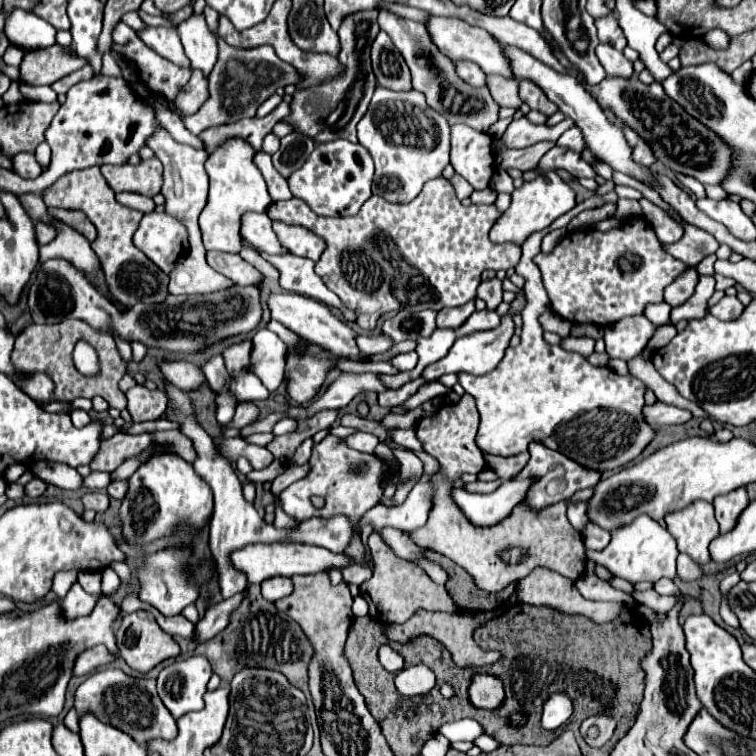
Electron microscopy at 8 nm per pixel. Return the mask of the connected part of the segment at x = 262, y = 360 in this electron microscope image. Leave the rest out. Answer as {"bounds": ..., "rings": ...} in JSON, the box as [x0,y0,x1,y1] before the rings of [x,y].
{"bounds":[250,328,288,393],"rings":[[[260,328],[252,340],[252,362],[250,370],[258,374],[270,393],[276,392],[286,370],[288,348],[286,344],[268,328]]]}

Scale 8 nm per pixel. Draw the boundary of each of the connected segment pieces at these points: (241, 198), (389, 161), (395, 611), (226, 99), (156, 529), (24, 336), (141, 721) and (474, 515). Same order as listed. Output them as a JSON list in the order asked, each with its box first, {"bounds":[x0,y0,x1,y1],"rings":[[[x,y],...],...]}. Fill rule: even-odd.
[{"bounds":[200,138,272,254],"rings":[[[234,138],[218,146],[210,158],[206,160],[206,172],[210,178],[210,194],[208,204],[200,214],[200,230],[206,250],[220,250],[238,254],[242,250],[242,236],[240,236],[240,218],[246,212],[266,212],[272,204],[272,198],[266,190],[266,182],[260,170],[254,166],[252,150],[246,142]]]},{"bounds":[358,86,450,204],"rings":[[[378,86],[366,114],[358,122],[358,142],[370,152],[370,156],[372,156],[372,160],[376,164],[372,194],[382,196],[388,202],[404,204],[404,202],[410,202],[412,198],[418,196],[424,182],[428,182],[432,178],[438,178],[442,174],[444,166],[448,164],[450,126],[448,126],[448,122],[446,122],[446,118],[442,114],[438,114],[436,110],[432,110],[426,104],[424,94],[420,94],[418,90],[392,92],[388,88]]]},{"bounds":[360,532,458,623],"rings":[[[378,532],[370,534],[368,546],[372,550],[376,570],[374,576],[364,584],[364,588],[360,588],[360,594],[370,604],[370,616],[374,616],[380,622],[404,623],[419,609],[451,614],[458,612],[450,592],[444,586],[432,584],[430,578],[412,562],[396,558],[396,554],[392,554],[392,548],[386,542],[382,542]]]},{"bounds":[182,38,304,134],"rings":[[[218,38],[218,60],[210,72],[210,98],[196,114],[184,116],[182,122],[192,134],[200,134],[202,130],[208,130],[212,126],[254,118],[258,106],[264,100],[268,100],[278,86],[300,84],[300,82],[304,82],[304,76],[296,72],[294,66],[288,66],[284,60],[280,60],[272,46],[264,44],[264,46],[242,50],[242,48],[228,46]]]},{"bounds":[122,454,212,544],"rings":[[[156,454],[130,476],[128,494],[122,500],[122,532],[130,542],[146,544],[154,538],[170,534],[176,524],[192,524],[202,528],[212,514],[212,492],[198,478],[192,464],[176,458],[176,454]]]},{"bounds":[12,318,126,410],"rings":[[[74,318],[74,320],[64,320],[64,322],[52,324],[52,326],[38,326],[38,324],[26,326],[14,342],[12,362],[22,372],[40,372],[40,370],[48,372],[56,384],[54,398],[60,402],[70,402],[70,400],[76,400],[80,396],[84,396],[84,398],[102,396],[108,400],[108,404],[112,408],[122,410],[126,406],[126,394],[118,388],[120,378],[126,374],[126,364],[122,362],[122,358],[118,354],[116,342],[108,334],[96,332],[94,328],[90,328],[82,320]],[[76,340],[86,340],[96,348],[96,352],[100,356],[100,374],[96,378],[86,378],[74,368],[72,350],[74,350]]]},{"bounds":[74,668,178,746],"rings":[[[108,668],[96,674],[90,674],[74,692],[76,712],[80,716],[92,712],[100,722],[114,726],[126,734],[130,734],[138,744],[144,746],[146,740],[152,738],[164,738],[172,740],[178,730],[172,714],[168,714],[168,708],[162,704],[158,692],[156,692],[156,680],[152,678],[132,678],[124,674],[122,670]]]},{"bounds":[450,480,528,526],"rings":[[[512,480],[504,482],[490,494],[472,494],[462,488],[452,488],[450,494],[474,526],[492,526],[502,522],[512,512],[512,508],[524,498],[528,486],[528,480]]]}]

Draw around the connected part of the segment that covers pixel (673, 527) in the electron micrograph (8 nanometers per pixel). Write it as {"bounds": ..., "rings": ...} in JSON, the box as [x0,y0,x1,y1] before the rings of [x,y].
{"bounds":[666,502,718,564],"rings":[[[692,502],[692,506],[668,514],[666,528],[678,542],[680,552],[698,564],[710,562],[708,544],[718,536],[718,522],[710,502]]]}

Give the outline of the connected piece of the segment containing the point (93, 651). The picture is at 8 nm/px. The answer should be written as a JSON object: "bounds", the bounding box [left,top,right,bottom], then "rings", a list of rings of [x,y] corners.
{"bounds":[74,644,116,676],"rings":[[[104,644],[94,646],[94,648],[90,648],[90,650],[86,650],[78,656],[78,660],[74,664],[74,676],[88,674],[94,668],[106,666],[106,664],[112,664],[112,662],[116,662],[116,654],[112,654]]]}

